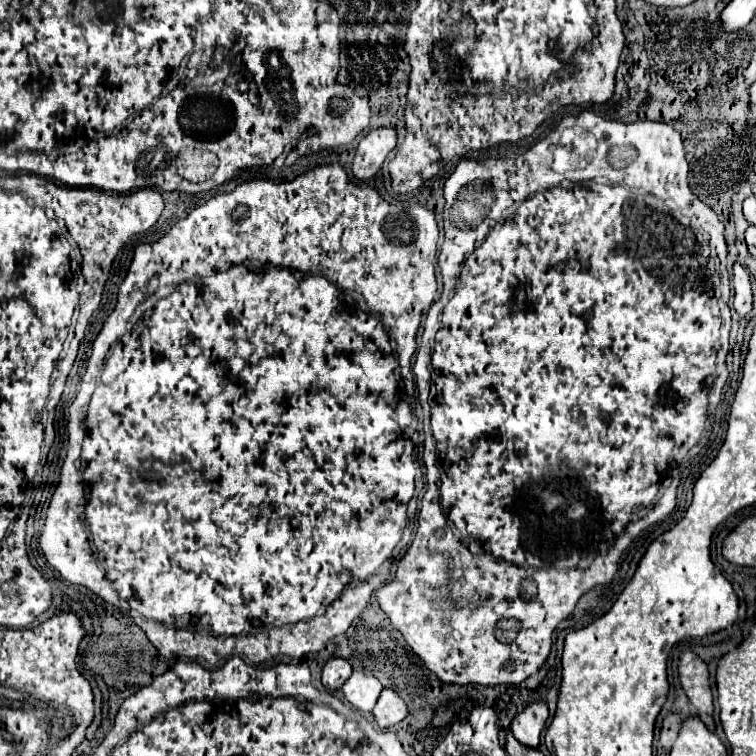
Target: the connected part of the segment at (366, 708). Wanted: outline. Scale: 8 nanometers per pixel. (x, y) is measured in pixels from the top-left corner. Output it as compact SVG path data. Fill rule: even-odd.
M353 672L353 676L343 684L341 690L345 694L345 700L355 710L367 714L377 704L377 698L379 698L383 686L375 676L369 676L363 672Z

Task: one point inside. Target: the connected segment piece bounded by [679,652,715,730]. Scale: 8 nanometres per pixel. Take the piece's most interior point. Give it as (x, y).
(693, 674)

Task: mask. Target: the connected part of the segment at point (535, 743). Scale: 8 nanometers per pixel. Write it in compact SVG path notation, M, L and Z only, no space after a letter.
M545 702L529 704L519 716L513 718L513 722L511 722L513 736L523 746L537 750L539 748L539 736L541 736L541 730L545 728L547 716L549 716L549 712L547 712L547 704Z

